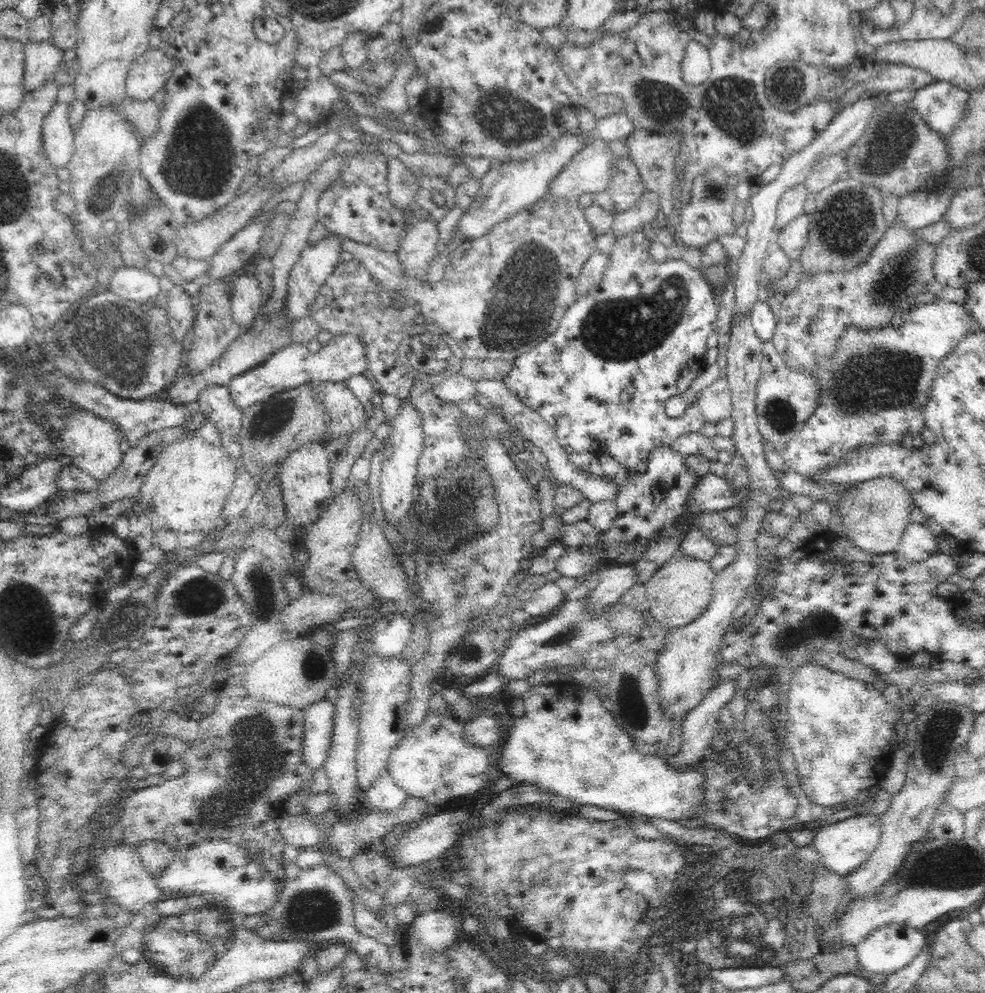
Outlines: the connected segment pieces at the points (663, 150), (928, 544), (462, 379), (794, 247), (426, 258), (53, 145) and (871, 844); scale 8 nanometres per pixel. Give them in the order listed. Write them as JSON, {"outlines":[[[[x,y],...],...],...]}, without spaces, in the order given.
{"outlines":[[[[635,129],[631,136],[625,138],[624,143],[629,147],[630,158],[634,162],[634,167],[640,171],[640,179],[648,191],[654,191],[660,195],[661,208],[664,212],[669,213],[674,209],[675,200],[675,158],[680,150],[682,134],[656,134],[648,130]]],[[[912,522],[906,527],[895,551],[908,562],[920,562],[937,552],[936,538],[926,525]]],[[[460,373],[446,376],[440,383],[433,386],[435,396],[444,404],[453,407],[462,401],[475,400],[475,382]]],[[[800,214],[794,222],[790,222],[786,228],[782,227],[775,235],[775,242],[791,261],[799,260],[806,240],[808,240],[808,232],[810,232],[810,220],[808,214]]],[[[418,220],[407,230],[407,235],[397,250],[400,265],[404,267],[406,275],[416,279],[426,276],[428,266],[436,253],[437,223],[433,220]]],[[[57,102],[42,125],[43,149],[55,167],[64,168],[74,152],[73,129],[68,121],[69,104]]],[[[856,815],[836,824],[828,824],[814,834],[811,849],[820,854],[821,865],[830,873],[846,877],[854,873],[870,859],[882,837],[881,818],[878,816]]]]}

